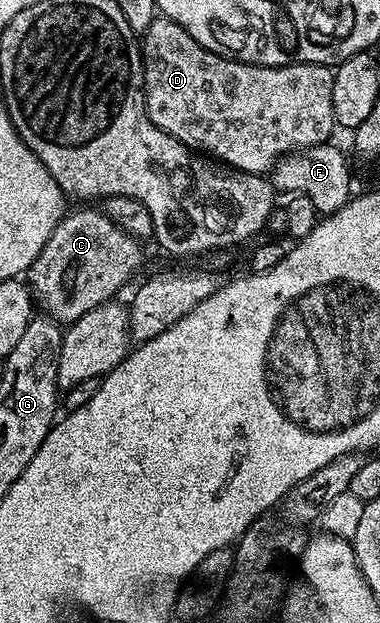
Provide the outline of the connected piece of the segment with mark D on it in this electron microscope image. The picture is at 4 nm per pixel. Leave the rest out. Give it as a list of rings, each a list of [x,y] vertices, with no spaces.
[[[156,16],[149,24],[147,31],[141,35],[141,49],[143,52],[143,99],[149,120],[153,120],[157,128],[169,132],[169,136],[173,136],[193,152],[210,156],[235,170],[266,175],[284,154],[290,154],[292,150],[303,150],[306,146],[319,146],[332,137],[331,133],[336,133],[337,127],[333,116],[333,70],[330,65],[317,62],[293,62],[290,66],[254,66],[232,58],[222,58],[217,56],[217,52],[209,52],[209,48],[201,48],[201,44],[197,44],[197,40],[193,40],[193,36],[189,36],[189,32],[181,28],[181,24],[162,16]]]

